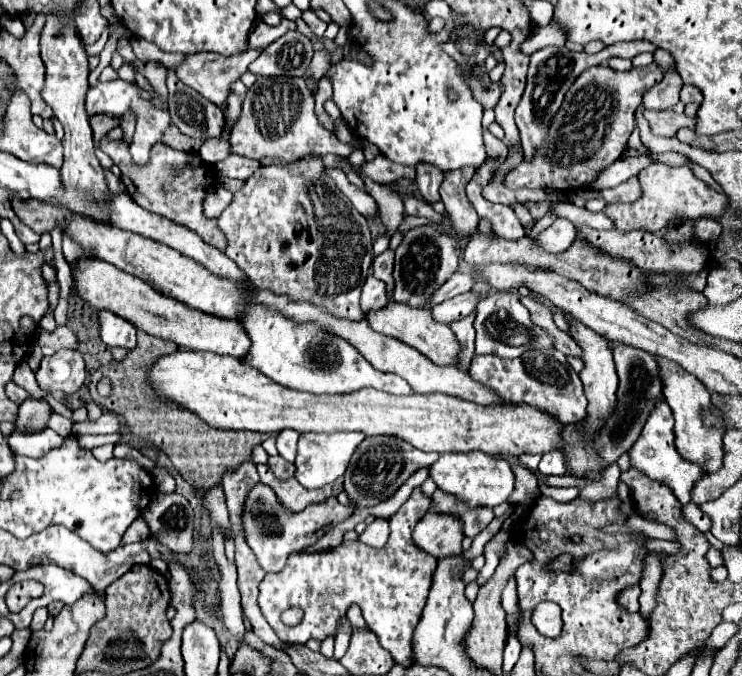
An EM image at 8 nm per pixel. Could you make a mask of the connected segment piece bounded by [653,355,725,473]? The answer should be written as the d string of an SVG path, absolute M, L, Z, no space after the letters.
M653 355L653 359L659 365L659 373L661 373L661 381L663 381L663 395L675 415L677 449L681 449L681 455L685 455L685 459L693 459L693 461L705 465L707 473L717 471L723 461L723 433L725 433L725 429L705 425L703 411L705 409L709 411L709 407L711 407L711 393L695 375L685 371L675 361L669 361L667 357L661 357L661 355Z

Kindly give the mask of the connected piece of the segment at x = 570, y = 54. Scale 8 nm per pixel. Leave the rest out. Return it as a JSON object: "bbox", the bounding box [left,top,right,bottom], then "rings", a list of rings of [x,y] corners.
{"bbox":[515,41,657,161],"rings":[[[623,41],[623,43],[615,43],[605,47],[601,53],[589,55],[585,51],[575,53],[569,49],[557,49],[557,47],[547,47],[547,49],[539,49],[531,55],[531,65],[529,65],[529,75],[527,75],[527,87],[523,93],[521,103],[517,105],[515,111],[515,123],[519,127],[521,133],[521,145],[523,145],[523,153],[525,153],[525,161],[531,161],[535,155],[535,149],[543,145],[543,141],[549,137],[549,129],[551,129],[551,121],[555,117],[555,113],[559,111],[563,97],[567,93],[567,89],[573,85],[573,81],[577,79],[577,75],[581,75],[587,67],[593,65],[603,65],[607,63],[607,59],[611,55],[619,55],[619,57],[627,57],[633,59],[639,53],[645,51],[655,51],[657,47],[653,47],[649,41]]]}

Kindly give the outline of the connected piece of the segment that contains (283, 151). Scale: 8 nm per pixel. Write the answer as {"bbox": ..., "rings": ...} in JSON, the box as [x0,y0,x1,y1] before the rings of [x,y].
{"bbox":[231,77,353,161],"rings":[[[259,77],[247,91],[241,117],[237,119],[231,137],[231,153],[261,161],[265,157],[279,157],[283,161],[297,161],[309,151],[349,155],[353,147],[341,143],[337,135],[325,129],[315,115],[315,95],[307,87],[307,77]]]}

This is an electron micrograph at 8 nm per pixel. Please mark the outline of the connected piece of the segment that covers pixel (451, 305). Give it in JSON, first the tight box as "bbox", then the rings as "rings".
{"bbox":[431,291,483,323],"rings":[[[469,291],[469,293],[457,295],[457,297],[441,303],[441,305],[435,305],[431,309],[431,315],[439,323],[451,323],[457,319],[465,319],[467,315],[471,315],[477,309],[479,301],[483,301],[483,295]]]}

